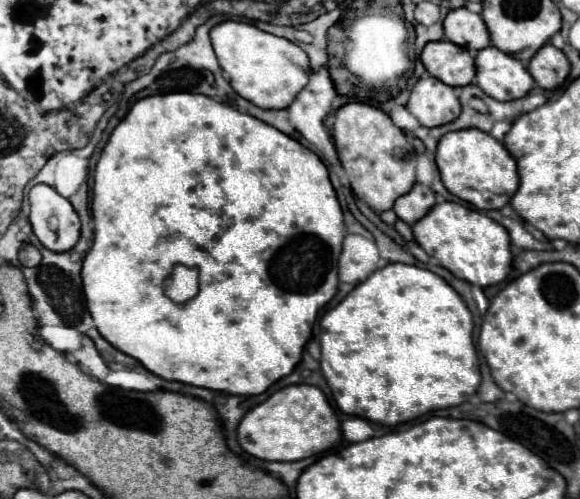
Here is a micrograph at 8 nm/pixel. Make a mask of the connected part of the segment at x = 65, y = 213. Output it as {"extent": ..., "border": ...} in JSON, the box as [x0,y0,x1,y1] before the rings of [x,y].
{"extent":[29,184,79,252],"border":[[[47,184],[29,192],[31,226],[39,242],[51,252],[67,252],[79,242],[79,216],[71,202]]]}

